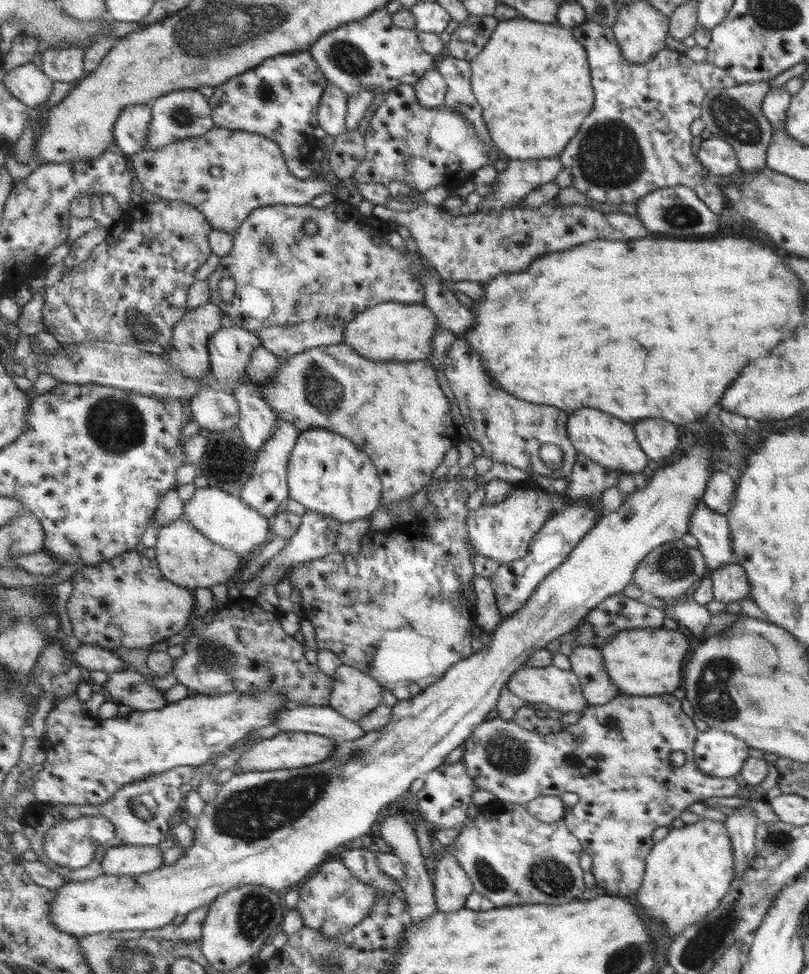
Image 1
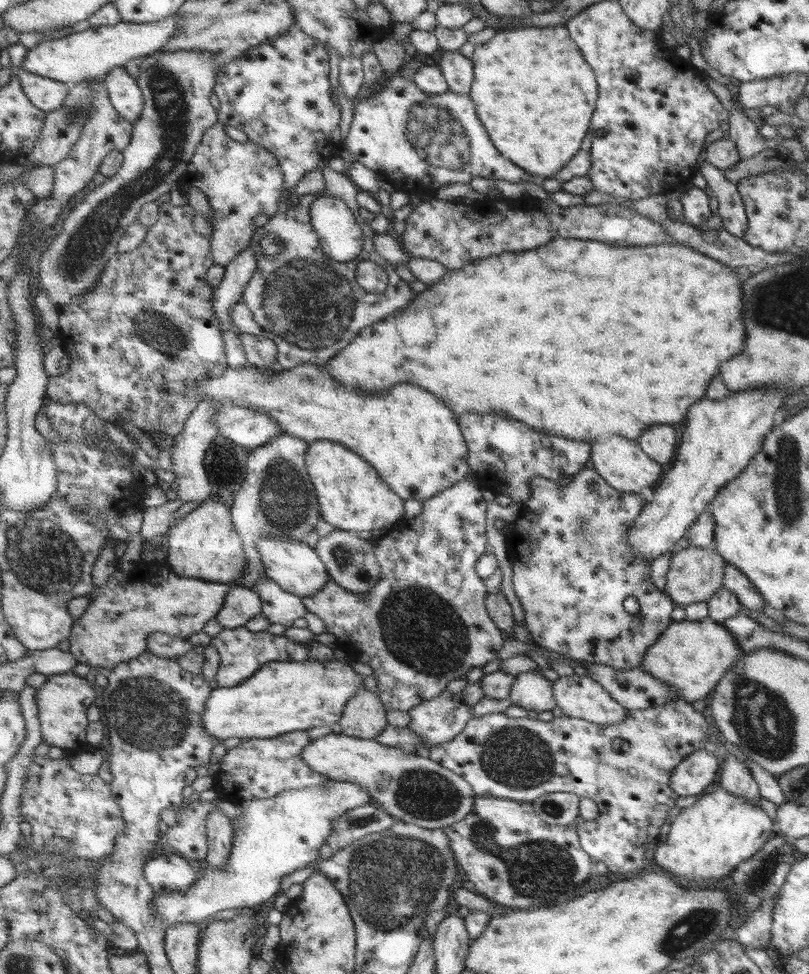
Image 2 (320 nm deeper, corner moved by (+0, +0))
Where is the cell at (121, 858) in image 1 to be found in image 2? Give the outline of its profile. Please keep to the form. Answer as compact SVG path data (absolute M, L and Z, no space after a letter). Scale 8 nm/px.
M161 854L151 857L145 865L146 880L157 895L171 891L187 891L197 883L197 864L180 854Z

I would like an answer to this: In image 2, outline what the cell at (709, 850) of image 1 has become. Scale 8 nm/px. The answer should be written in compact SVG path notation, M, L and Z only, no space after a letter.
M715 784L715 788L711 790L702 792L696 797L693 805L682 809L672 818L670 826L666 841L655 848L657 869L695 888L705 887L711 881L717 883L722 878L729 878L736 866L751 858L776 830L773 821L759 805L732 795L719 784Z

